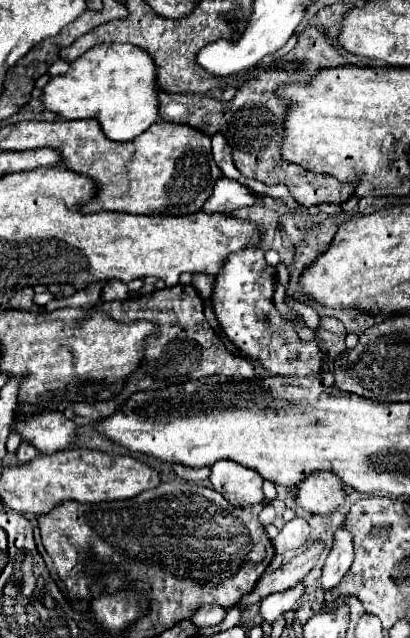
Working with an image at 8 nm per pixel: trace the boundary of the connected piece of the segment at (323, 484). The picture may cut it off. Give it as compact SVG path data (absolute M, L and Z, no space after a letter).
M325 471L309 475L297 489L297 505L309 513L331 515L345 503L345 483L341 483L337 475Z

